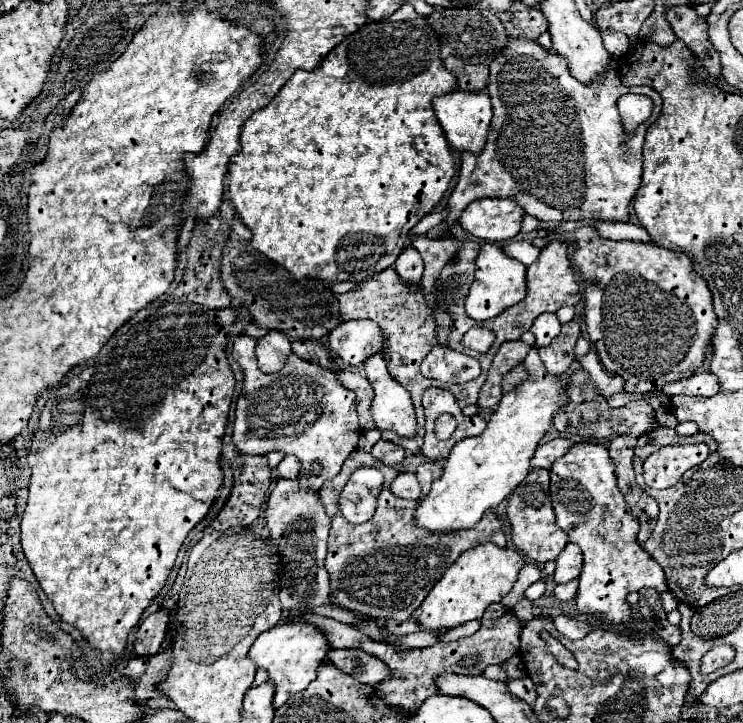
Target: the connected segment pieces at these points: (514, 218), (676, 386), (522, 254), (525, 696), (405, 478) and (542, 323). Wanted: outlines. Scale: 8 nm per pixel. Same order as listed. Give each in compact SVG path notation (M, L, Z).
M484 197L470 203L462 211L458 223L478 239L502 243L520 233L524 215L526 211L514 199Z
M694 373L692 377L684 379L684 381L676 381L672 385L664 385L662 389L666 395L692 395L692 397L712 397L720 391L720 381L708 373Z
M510 241L510 243L502 245L502 251L504 251L508 257L520 261L520 263L526 265L526 267L540 255L540 249L536 249L530 241Z
M520 677L520 679L514 679L508 683L508 691L512 695L516 695L518 699L526 701L526 703L534 703L536 701L536 689L534 689L534 683L530 677Z
M400 473L392 483L392 493L402 499L420 499L420 483L414 473Z
M544 313L544 315L540 315L534 321L530 331L536 337L536 345L544 347L544 345L548 345L560 333L560 321L558 321L556 313Z

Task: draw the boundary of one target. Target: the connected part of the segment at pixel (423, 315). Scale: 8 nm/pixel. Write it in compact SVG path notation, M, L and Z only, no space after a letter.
M386 269L378 275L374 275L368 281L362 281L362 289L358 291L350 291L340 295L340 319L342 321L350 321L350 319L372 319L376 321L386 335L384 341L384 355L388 361L388 369L390 373L396 377L396 381L400 385L404 385L412 397L412 405L416 409L416 437L414 439L404 439L398 435L382 435L386 441L398 441L398 445L404 445L404 449L408 451L420 451L422 439L424 439L424 419L420 413L420 397L424 393L426 387L434 387L440 381L432 381L432 379L422 379L420 375L420 363L424 359L424 351L432 349L432 345L436 343L436 333L432 327L432 315L430 309L424 301L424 293L422 289L408 289L406 285L400 283L400 279L396 277L394 269Z

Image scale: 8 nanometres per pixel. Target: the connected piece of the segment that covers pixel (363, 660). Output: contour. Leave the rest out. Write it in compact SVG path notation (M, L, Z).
M332 649L328 659L346 675L362 681L364 685L376 685L388 677L388 669L380 659L364 653L362 649Z

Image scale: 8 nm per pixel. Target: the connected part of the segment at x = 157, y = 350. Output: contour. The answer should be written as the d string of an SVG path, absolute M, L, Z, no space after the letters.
M154 301L152 305L144 307L136 313L124 327L120 327L108 343L100 349L100 353L66 373L64 381L58 387L48 389L48 417L42 419L40 429L32 439L32 451L28 455L28 463L32 469L30 477L30 495L28 505L24 511L22 521L22 549L30 567L54 603L56 613L62 617L64 623L74 625L82 631L84 639L98 651L112 649L116 657L122 655L130 631L138 625L142 611L158 597L160 589L164 587L172 567L176 553L186 539L186 535L200 523L212 507L216 493L222 485L222 467L220 467L220 451L222 451L222 437L228 425L228 411L234 397L234 373L226 359L226 345L230 327L238 319L238 311L234 307L228 309L208 309L196 303L174 303L174 301Z

